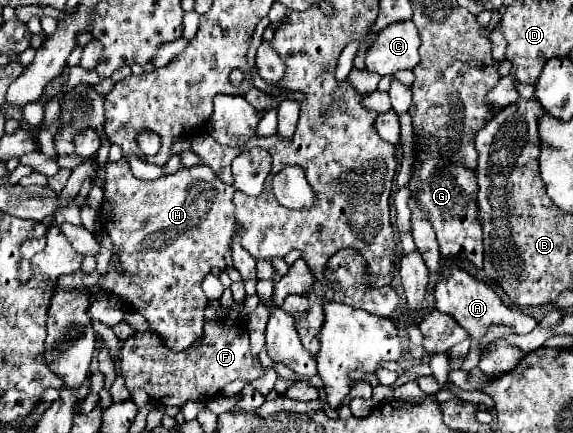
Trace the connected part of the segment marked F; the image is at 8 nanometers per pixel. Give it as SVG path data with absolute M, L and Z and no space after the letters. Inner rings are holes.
M205 320L203 338L197 346L185 352L165 350L161 338L153 332L137 332L121 342L119 360L113 360L115 370L125 378L127 390L145 390L149 398L161 406L183 406L187 400L209 400L217 396L225 384L241 378L255 380L265 374L259 356L251 354L249 332L245 326Z

